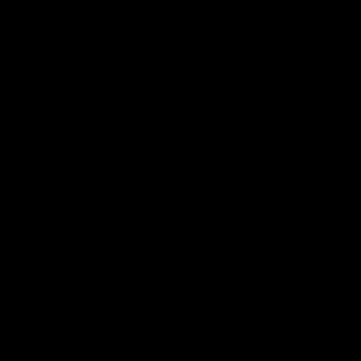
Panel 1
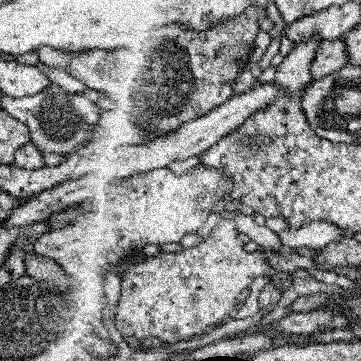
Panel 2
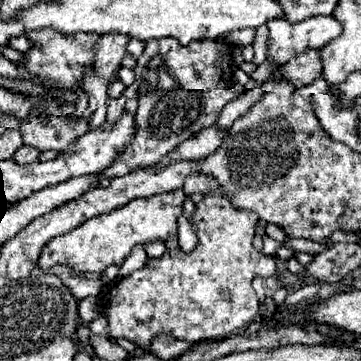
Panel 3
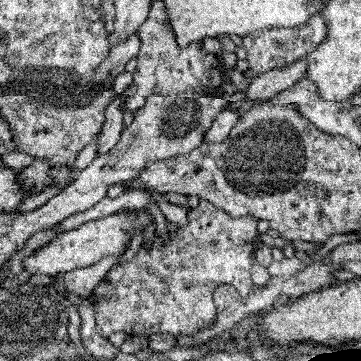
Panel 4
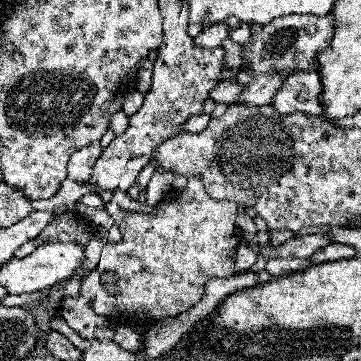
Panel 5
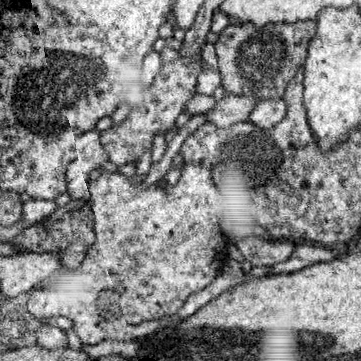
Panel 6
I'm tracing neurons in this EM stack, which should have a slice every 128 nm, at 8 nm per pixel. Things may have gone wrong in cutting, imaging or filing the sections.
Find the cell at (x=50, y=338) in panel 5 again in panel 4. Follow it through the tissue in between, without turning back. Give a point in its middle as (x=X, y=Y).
(x=98, y=347)

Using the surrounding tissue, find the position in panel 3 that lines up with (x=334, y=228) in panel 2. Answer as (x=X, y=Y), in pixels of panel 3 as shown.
(x=343, y=233)

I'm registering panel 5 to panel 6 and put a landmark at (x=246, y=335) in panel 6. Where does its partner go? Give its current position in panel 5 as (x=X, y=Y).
(x=252, y=331)

